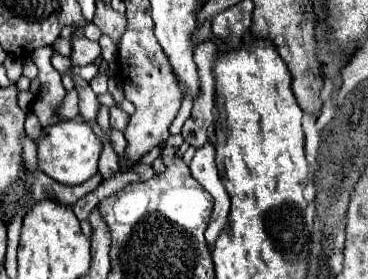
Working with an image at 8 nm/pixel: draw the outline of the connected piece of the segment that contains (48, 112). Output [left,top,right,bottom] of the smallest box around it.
[32,46,66,128]

